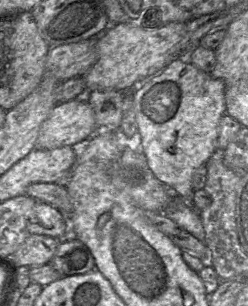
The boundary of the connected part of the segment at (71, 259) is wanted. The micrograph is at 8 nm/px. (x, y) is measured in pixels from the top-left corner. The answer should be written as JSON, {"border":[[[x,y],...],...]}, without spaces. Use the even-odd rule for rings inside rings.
{"border":[[[73,236],[58,241],[58,247],[48,264],[61,277],[86,274],[96,268],[88,247]]]}

